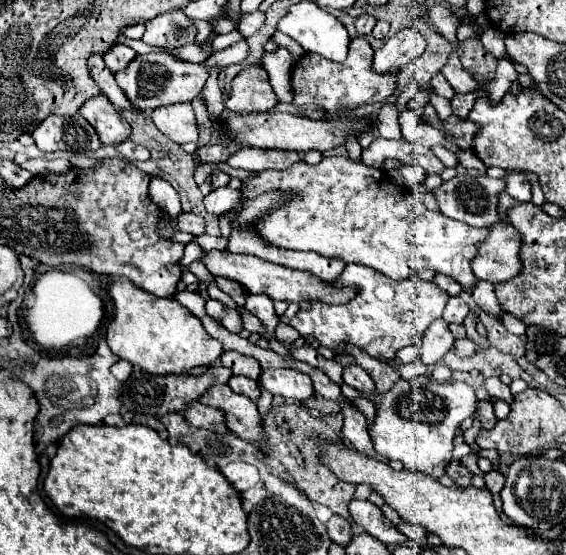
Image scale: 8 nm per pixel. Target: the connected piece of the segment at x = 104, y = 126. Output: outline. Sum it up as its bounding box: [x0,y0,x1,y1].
[80,95,130,145]

